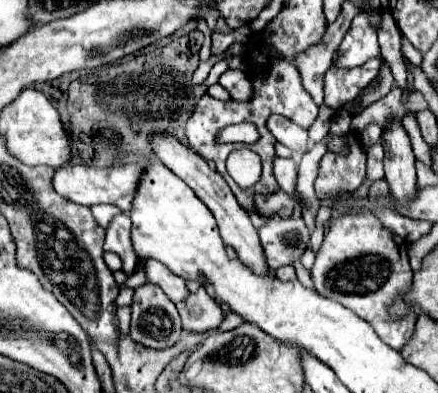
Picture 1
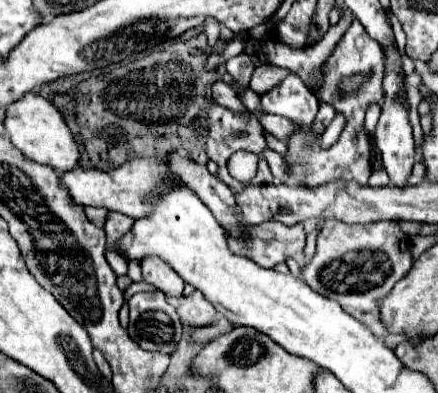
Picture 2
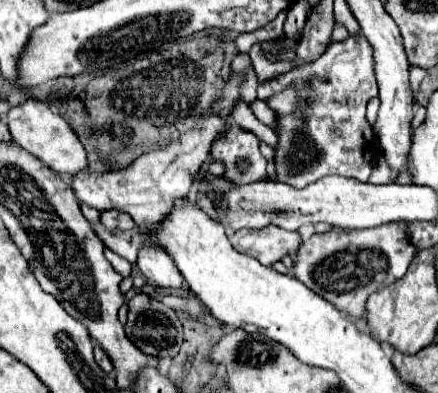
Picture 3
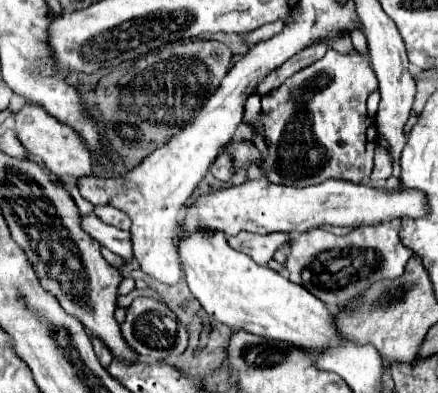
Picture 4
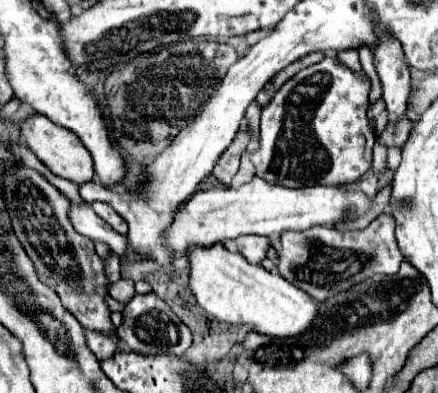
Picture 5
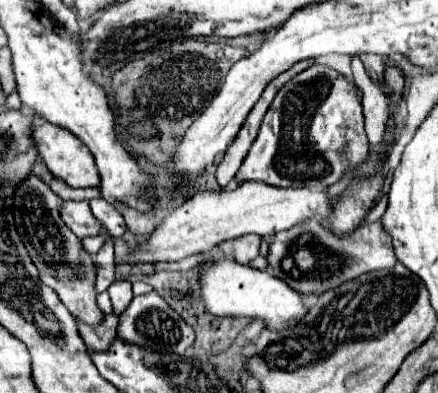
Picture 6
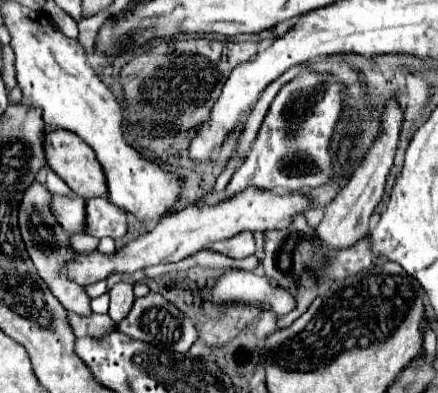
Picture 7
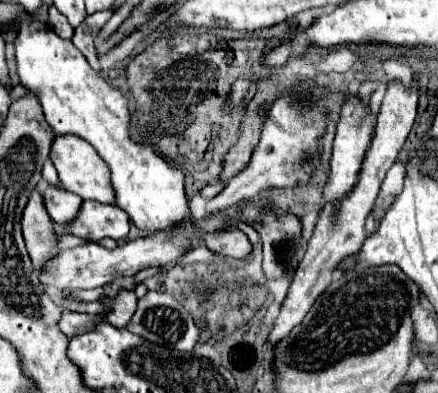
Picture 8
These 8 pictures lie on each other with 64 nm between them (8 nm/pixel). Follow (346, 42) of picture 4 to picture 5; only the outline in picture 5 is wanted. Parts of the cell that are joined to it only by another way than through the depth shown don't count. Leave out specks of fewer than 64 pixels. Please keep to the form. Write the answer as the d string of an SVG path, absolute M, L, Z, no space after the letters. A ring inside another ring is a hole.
M344 50L336 54L348 68L356 68L358 74L362 72L362 66L360 66L360 58L358 58L358 52L356 50Z

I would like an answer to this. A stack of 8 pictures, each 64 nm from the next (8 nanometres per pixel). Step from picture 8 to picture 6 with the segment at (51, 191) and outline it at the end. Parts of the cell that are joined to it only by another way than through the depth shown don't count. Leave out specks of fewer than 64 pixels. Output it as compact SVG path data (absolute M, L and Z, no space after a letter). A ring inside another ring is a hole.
M62 202L60 204L60 214L64 224L68 224L68 228L78 236L96 236L96 234L104 234L104 230L94 224L96 220L92 218L92 212L88 208L88 202Z

